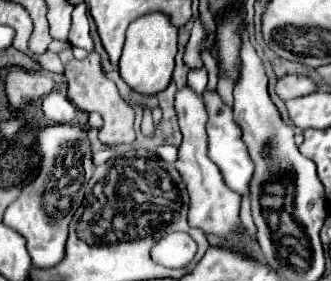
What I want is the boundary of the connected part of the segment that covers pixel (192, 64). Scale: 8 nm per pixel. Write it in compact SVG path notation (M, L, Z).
M196 19L196 21L194 21L194 27L192 27L190 41L188 41L186 51L184 51L184 63L186 63L188 69L200 69L200 67L204 67L202 57L200 57L202 37L204 37L204 25L202 25L200 19Z

